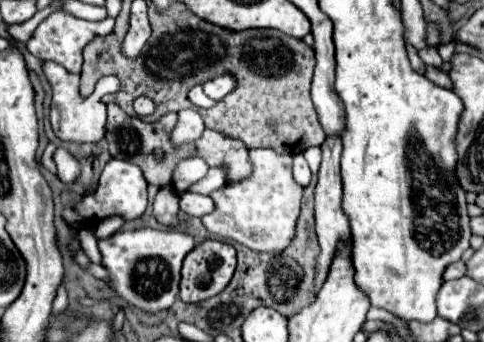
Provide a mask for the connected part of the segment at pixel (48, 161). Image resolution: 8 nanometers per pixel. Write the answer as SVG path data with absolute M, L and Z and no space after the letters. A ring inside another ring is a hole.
M48 143L48 147L46 147L46 149L44 149L44 153L42 153L39 163L45 169L56 174L57 169L56 169L56 165L53 161L54 149L56 149L56 145L54 145L54 143Z

